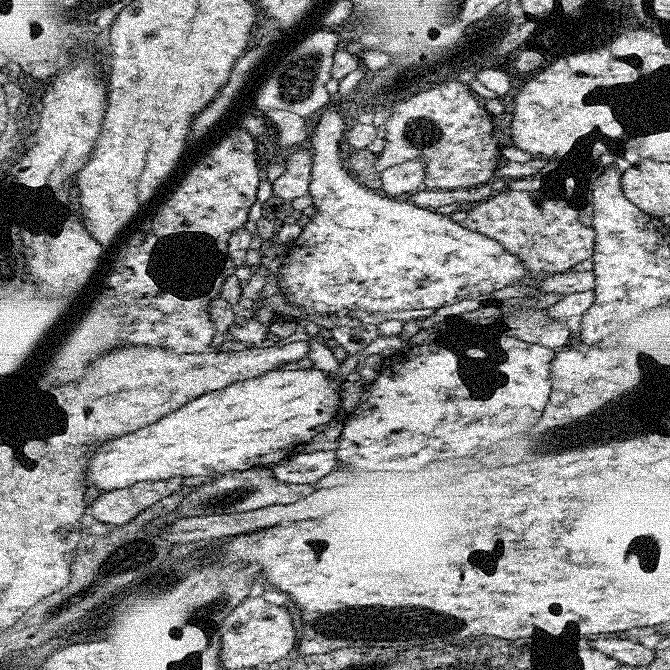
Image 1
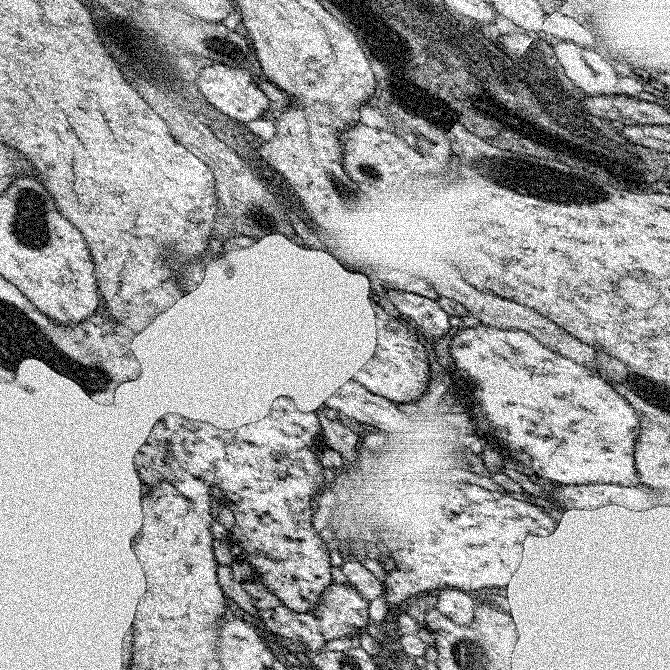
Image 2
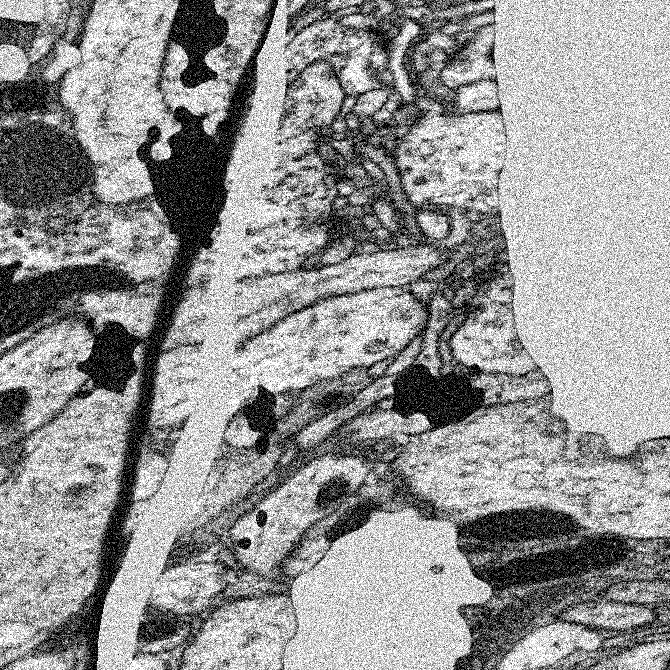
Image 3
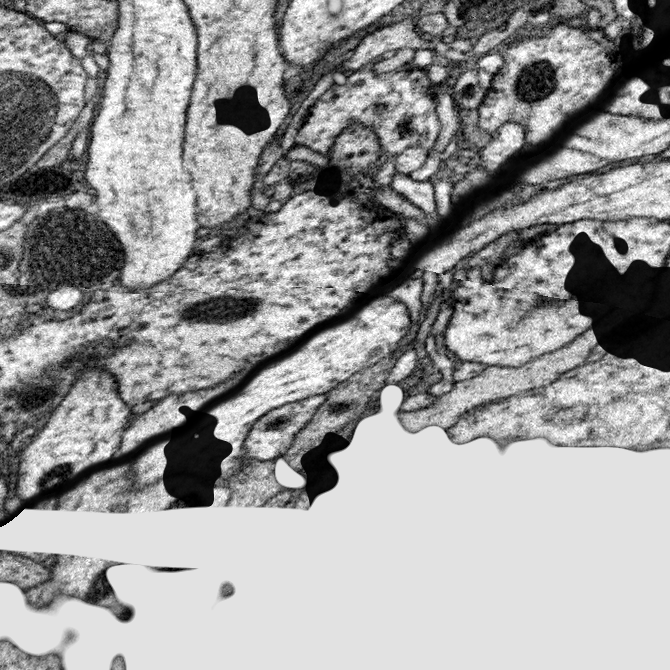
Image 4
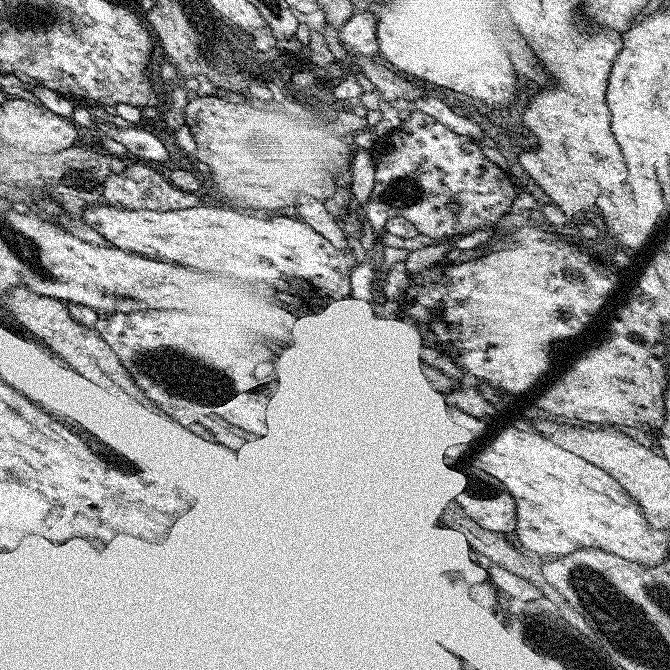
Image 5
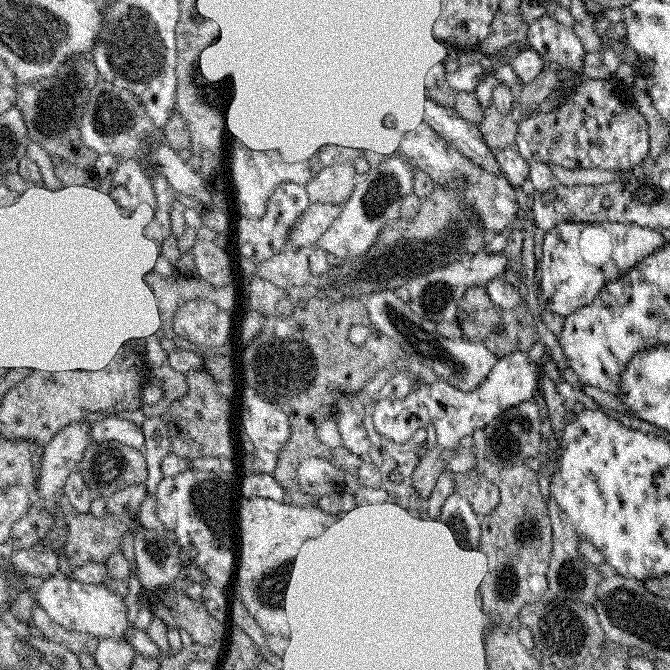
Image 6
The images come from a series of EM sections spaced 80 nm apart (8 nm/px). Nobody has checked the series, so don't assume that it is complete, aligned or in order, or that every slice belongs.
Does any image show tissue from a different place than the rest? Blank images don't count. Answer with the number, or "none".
6

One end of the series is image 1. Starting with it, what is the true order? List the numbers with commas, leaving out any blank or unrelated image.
1, 2, 3, 4, 5

